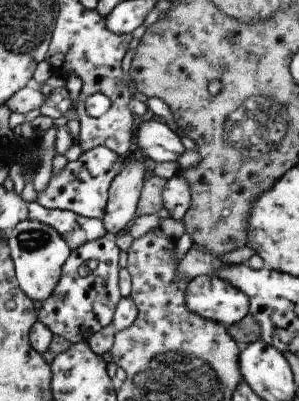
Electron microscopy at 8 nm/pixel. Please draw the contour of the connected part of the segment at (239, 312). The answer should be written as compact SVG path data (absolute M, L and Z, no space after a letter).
M213 275L192 278L187 283L184 297L189 312L226 327L237 324L248 313L247 295Z

